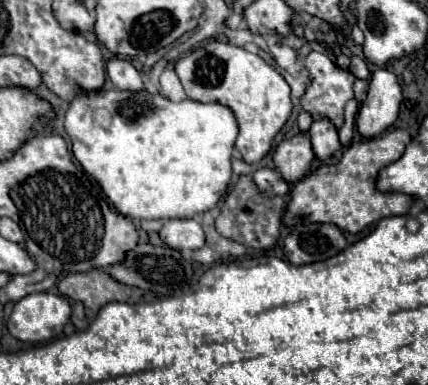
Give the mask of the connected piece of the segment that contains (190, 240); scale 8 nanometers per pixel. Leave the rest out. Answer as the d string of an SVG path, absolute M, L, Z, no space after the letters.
M169 219L159 231L161 241L167 247L185 251L185 249L201 249L205 243L203 227L195 219Z

